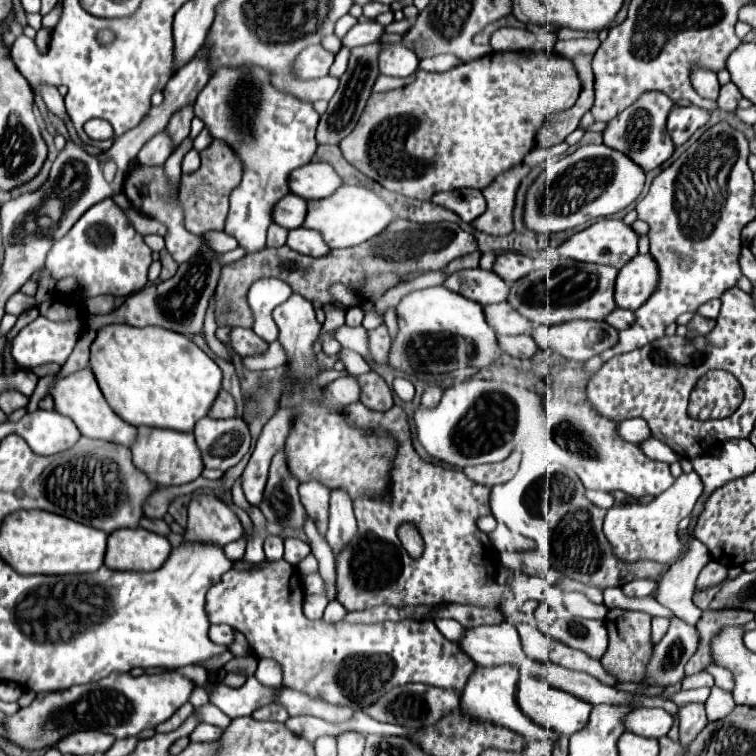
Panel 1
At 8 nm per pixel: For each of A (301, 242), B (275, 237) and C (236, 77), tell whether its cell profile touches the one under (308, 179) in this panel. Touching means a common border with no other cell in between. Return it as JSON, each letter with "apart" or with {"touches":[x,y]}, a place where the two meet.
{"A":"apart","B":"apart","C":{"touches":[291,171]}}

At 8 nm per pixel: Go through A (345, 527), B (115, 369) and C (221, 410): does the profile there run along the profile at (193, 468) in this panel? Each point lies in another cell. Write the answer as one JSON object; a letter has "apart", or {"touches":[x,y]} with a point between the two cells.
{"A":"apart","B":{"touches":[165,428]},"C":"apart"}

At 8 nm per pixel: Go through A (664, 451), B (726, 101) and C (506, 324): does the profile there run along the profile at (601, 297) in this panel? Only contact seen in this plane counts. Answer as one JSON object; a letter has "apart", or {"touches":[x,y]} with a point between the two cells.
{"A":"apart","B":"apart","C":{"touches":[519,312]}}

